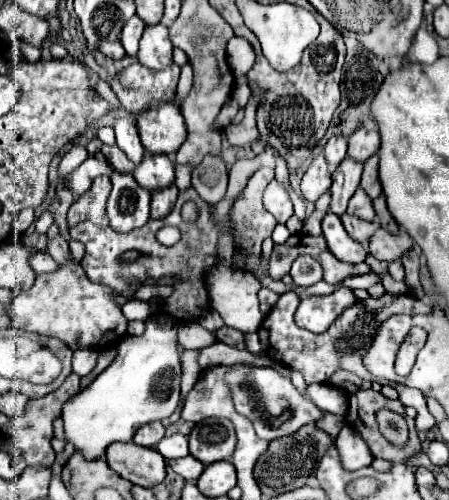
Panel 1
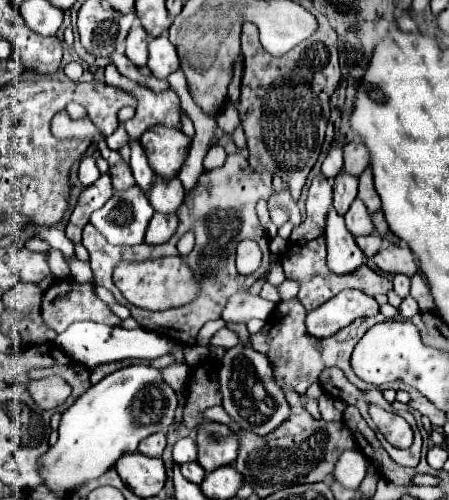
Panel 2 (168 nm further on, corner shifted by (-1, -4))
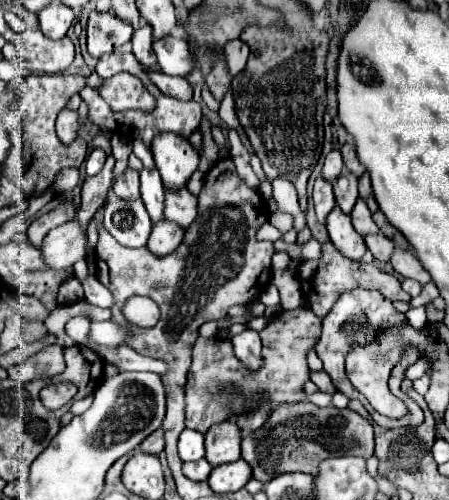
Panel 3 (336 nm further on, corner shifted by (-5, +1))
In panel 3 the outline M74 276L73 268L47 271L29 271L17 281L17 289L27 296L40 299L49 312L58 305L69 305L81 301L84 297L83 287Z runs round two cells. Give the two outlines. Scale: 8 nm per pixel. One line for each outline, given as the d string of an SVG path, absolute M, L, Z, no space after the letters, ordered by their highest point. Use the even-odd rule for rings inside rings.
M47 268L47 271L29 271L23 275L21 281L17 281L17 289L24 295L40 299L45 308L51 312L58 307L57 291L63 281L73 276L73 268L64 270Z
M75 276L63 281L59 291L57 291L57 304L64 306L81 301L85 292L80 282Z

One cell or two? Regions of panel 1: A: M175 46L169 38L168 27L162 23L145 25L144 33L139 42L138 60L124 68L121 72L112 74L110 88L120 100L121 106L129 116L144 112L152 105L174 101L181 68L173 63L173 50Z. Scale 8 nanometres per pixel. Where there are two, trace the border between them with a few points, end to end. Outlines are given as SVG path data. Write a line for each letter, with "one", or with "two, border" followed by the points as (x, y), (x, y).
A: two, border (136, 61), (151, 69), (161, 69), (172, 63)

